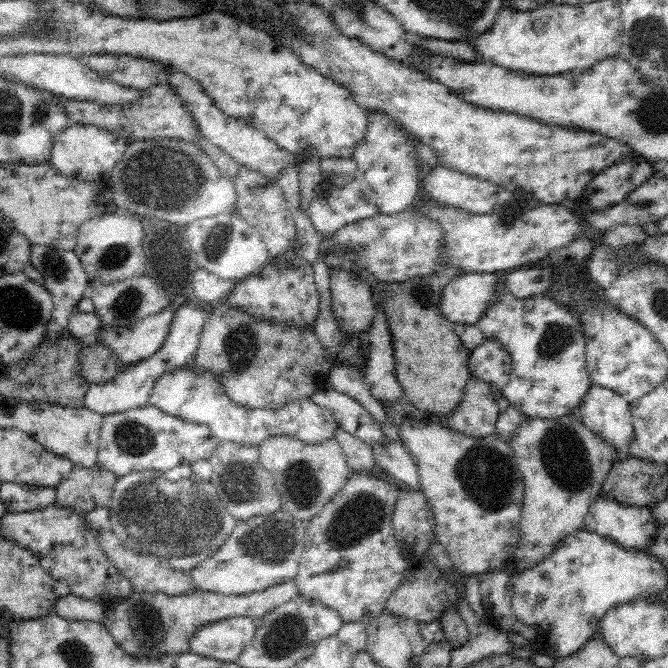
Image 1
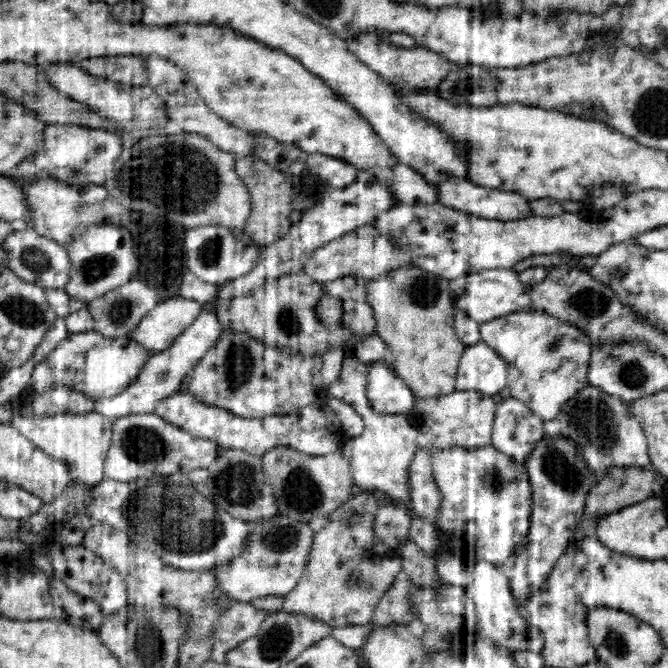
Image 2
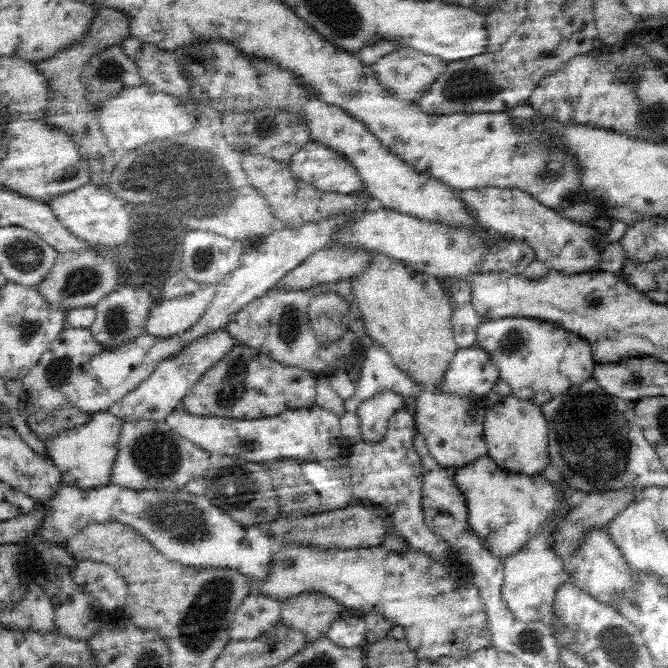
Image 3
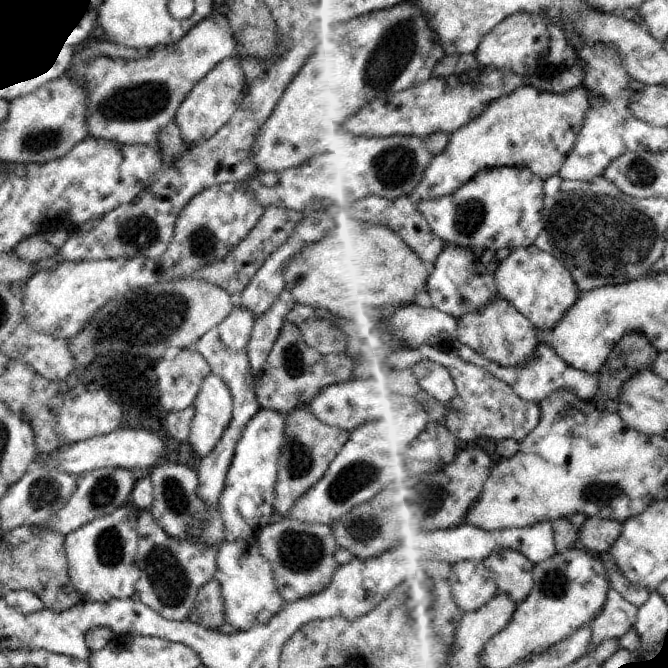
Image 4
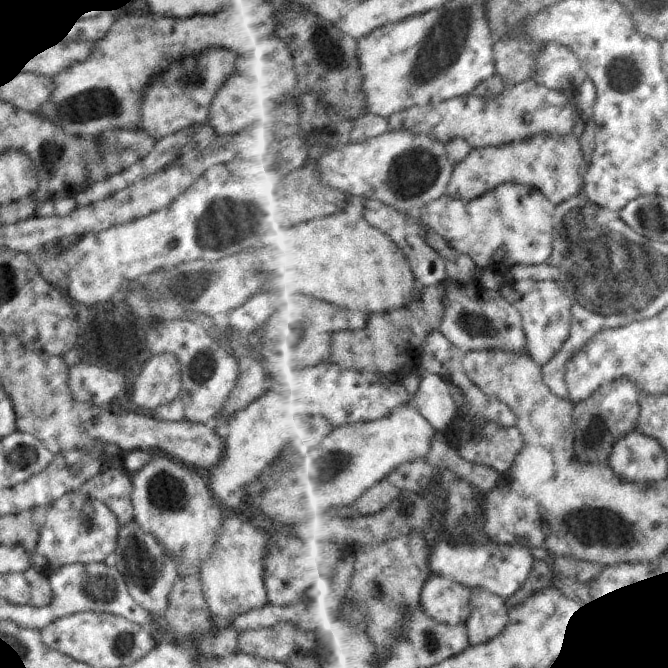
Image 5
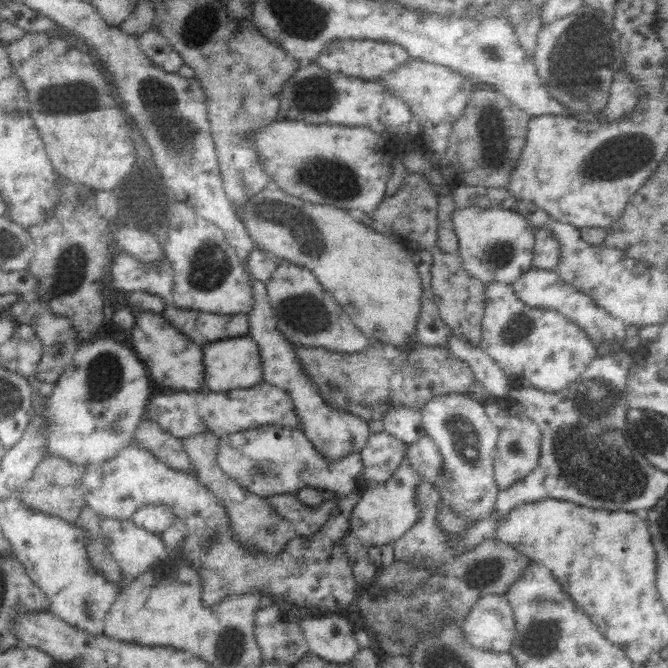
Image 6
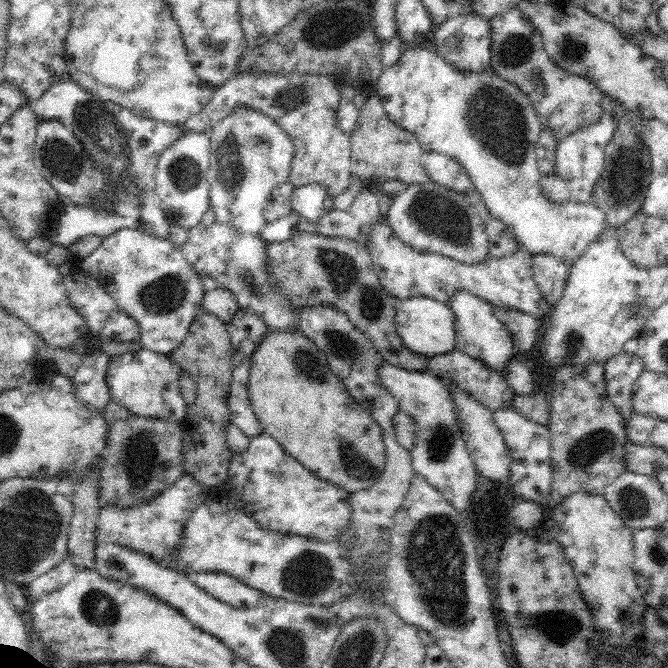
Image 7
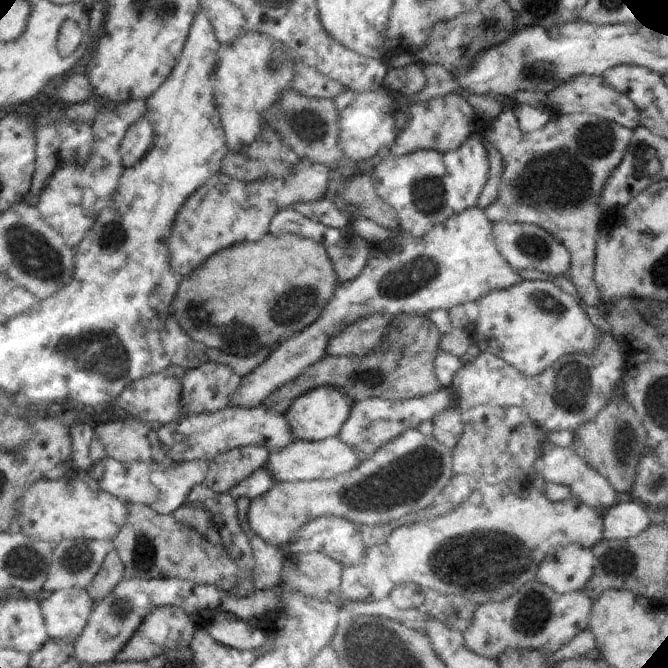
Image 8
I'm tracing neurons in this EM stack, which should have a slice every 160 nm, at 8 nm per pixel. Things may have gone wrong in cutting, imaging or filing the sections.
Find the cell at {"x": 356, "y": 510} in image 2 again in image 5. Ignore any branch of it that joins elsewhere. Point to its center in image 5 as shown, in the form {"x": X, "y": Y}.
{"x": 489, "y": 618}

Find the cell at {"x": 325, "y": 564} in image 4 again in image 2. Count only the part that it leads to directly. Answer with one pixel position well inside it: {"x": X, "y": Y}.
{"x": 143, "y": 446}

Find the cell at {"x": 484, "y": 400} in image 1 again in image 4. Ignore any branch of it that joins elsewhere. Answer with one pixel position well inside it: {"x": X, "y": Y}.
{"x": 499, "y": 332}

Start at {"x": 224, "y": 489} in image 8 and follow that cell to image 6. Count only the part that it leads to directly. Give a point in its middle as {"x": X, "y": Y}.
{"x": 204, "y": 329}

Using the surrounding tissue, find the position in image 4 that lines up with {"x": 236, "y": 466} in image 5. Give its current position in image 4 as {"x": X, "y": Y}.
{"x": 252, "y": 478}

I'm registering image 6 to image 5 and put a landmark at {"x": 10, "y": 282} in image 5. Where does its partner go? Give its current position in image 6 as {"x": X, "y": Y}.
{"x": 103, "y": 97}

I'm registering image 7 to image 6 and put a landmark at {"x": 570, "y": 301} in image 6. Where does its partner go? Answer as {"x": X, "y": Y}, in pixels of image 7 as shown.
{"x": 97, "y": 309}

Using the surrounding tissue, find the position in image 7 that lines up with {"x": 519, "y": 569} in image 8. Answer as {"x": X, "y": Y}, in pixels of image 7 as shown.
{"x": 491, "y": 79}

